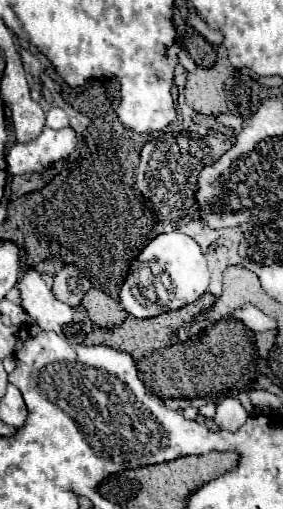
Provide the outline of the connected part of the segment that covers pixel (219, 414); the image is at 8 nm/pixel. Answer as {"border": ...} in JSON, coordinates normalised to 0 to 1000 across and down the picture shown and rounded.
{"border":[[[802,778],[788,782],[774,794],[767,794],[767,809],[753,817],[753,829],[781,841],[781,845],[809,845],[809,849],[830,849],[845,845],[866,825],[880,821],[880,813],[866,809],[866,802],[852,798],[852,790],[823,778]]]}

